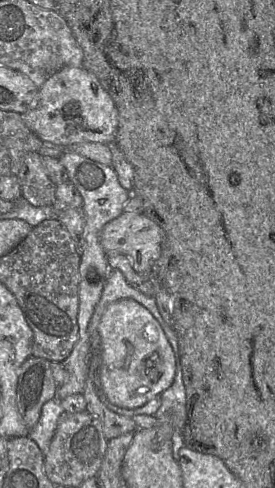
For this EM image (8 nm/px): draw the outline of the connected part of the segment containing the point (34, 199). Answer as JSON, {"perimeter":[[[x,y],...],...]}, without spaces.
{"perimeter":[[[38,153],[27,154],[16,175],[23,200],[36,207],[54,205],[56,185],[50,180]]]}

